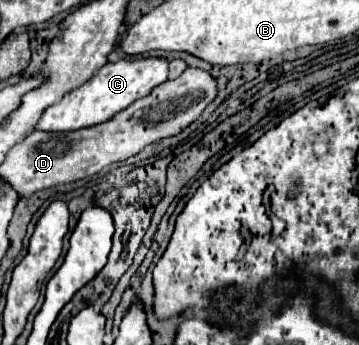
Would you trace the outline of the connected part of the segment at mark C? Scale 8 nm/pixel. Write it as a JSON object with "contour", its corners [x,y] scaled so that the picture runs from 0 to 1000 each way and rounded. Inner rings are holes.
{"contour":[[[334,168],[323,186],[284,191],[234,249],[189,267],[167,296],[134,307],[100,359],[100,377],[123,383],[195,383],[284,359],[357,313],[373,290],[401,284],[440,243],[468,226],[468,174],[457,168]]]}

